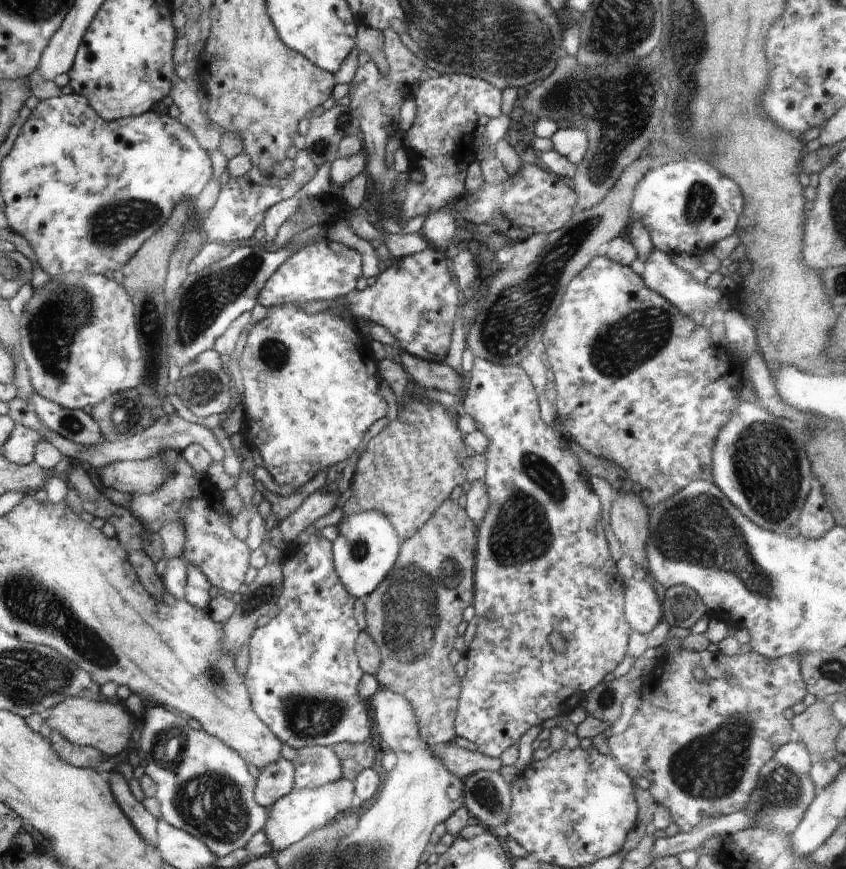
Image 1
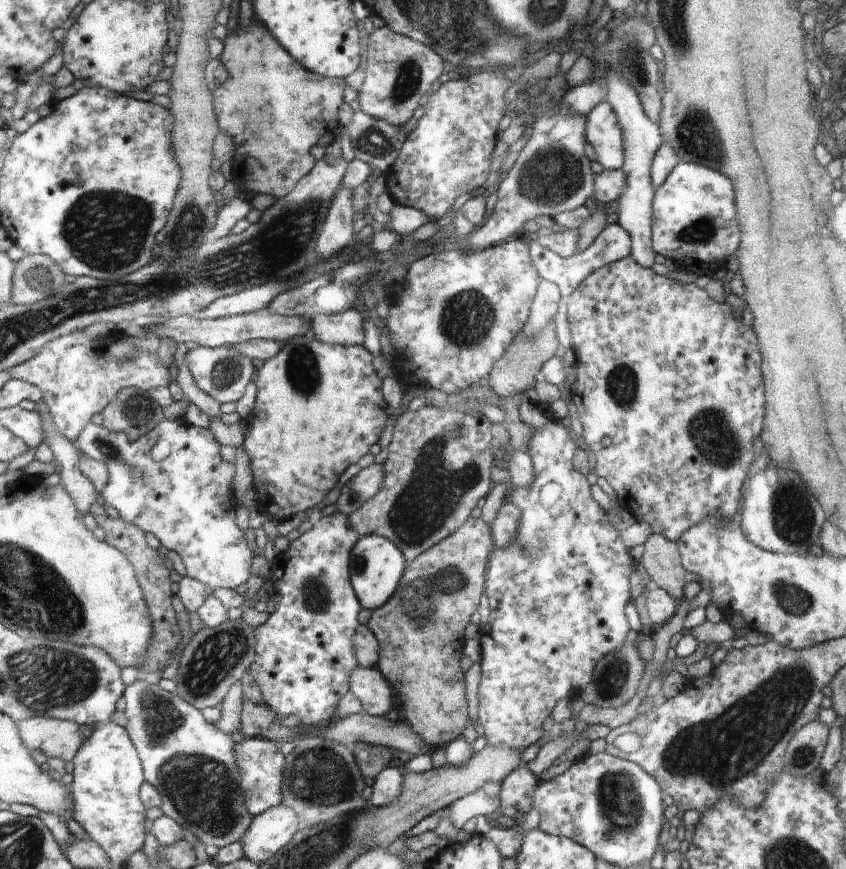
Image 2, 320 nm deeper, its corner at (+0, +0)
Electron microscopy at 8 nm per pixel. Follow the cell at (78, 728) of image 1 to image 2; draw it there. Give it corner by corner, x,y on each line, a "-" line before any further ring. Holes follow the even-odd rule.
48,716
30,717
16,722
25,747
32,753
40,750
48,757
73,760
81,748
79,724

